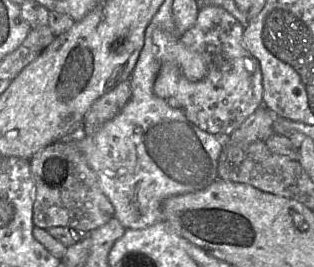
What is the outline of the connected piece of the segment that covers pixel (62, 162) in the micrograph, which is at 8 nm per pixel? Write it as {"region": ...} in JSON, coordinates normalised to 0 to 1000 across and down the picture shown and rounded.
{"region":[[[182,524],[150,543],[96,596],[96,637],[108,674],[108,846],[137,858],[197,846],[280,880],[363,813],[357,760],[328,723],[306,652],[236,532]]]}

